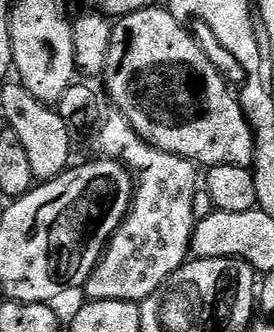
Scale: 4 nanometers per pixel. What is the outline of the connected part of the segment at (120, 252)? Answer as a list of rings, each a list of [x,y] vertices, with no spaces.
[[[115,109],[109,112],[91,136],[92,147],[96,150],[93,152],[124,164],[134,173],[132,210],[113,233],[108,248],[104,250],[94,273],[90,273],[82,291],[88,294],[89,300],[126,301],[139,305],[146,297],[160,290],[179,267],[189,262],[192,234],[198,222],[194,217],[198,167],[190,159],[151,147],[124,115]]]

